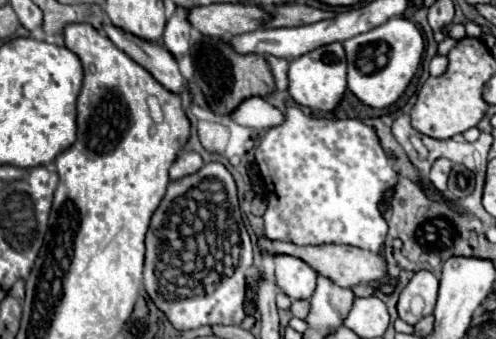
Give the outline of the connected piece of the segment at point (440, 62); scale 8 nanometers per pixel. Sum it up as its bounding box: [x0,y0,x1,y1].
[429,55,448,77]

